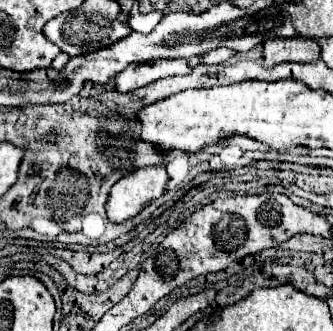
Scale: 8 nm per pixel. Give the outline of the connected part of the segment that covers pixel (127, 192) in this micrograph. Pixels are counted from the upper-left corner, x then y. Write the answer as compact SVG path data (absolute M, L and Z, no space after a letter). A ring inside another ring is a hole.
M164 165L142 167L124 175L112 189L106 203L106 213L112 223L124 223L136 217L148 203L156 201L168 183Z

